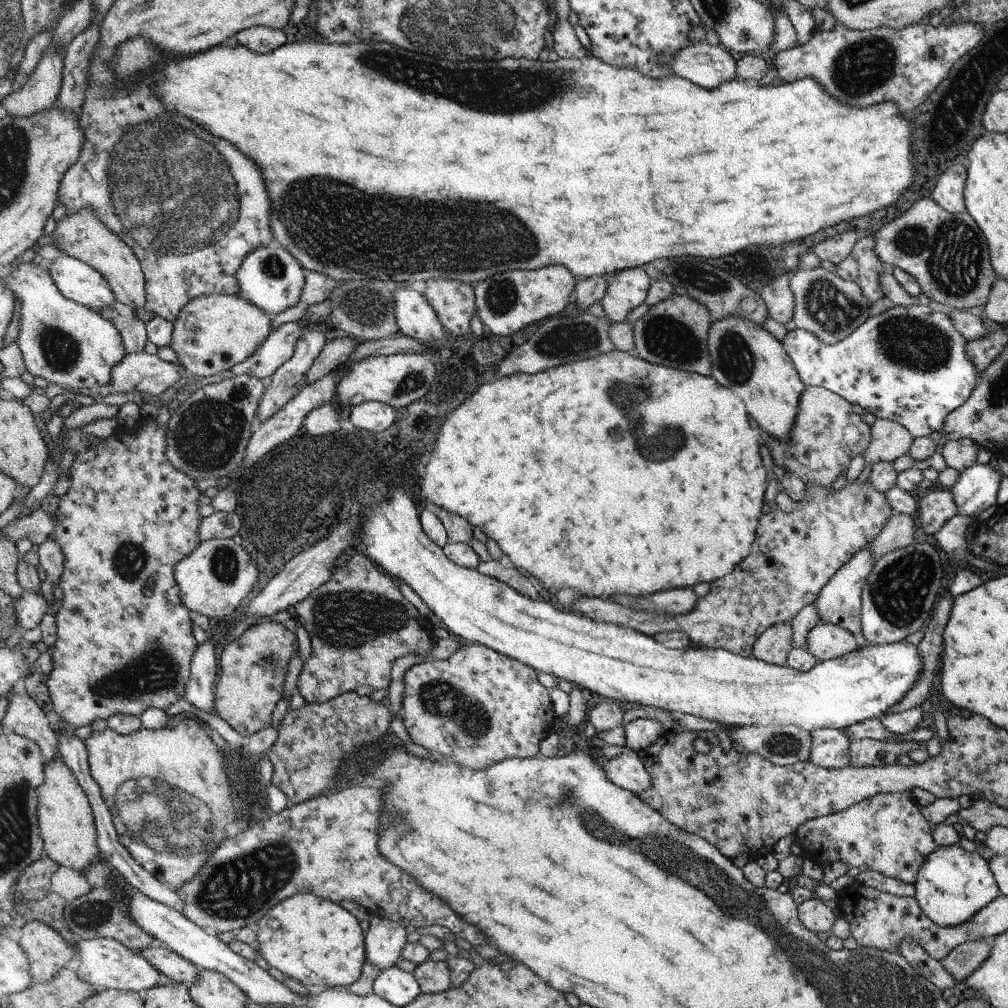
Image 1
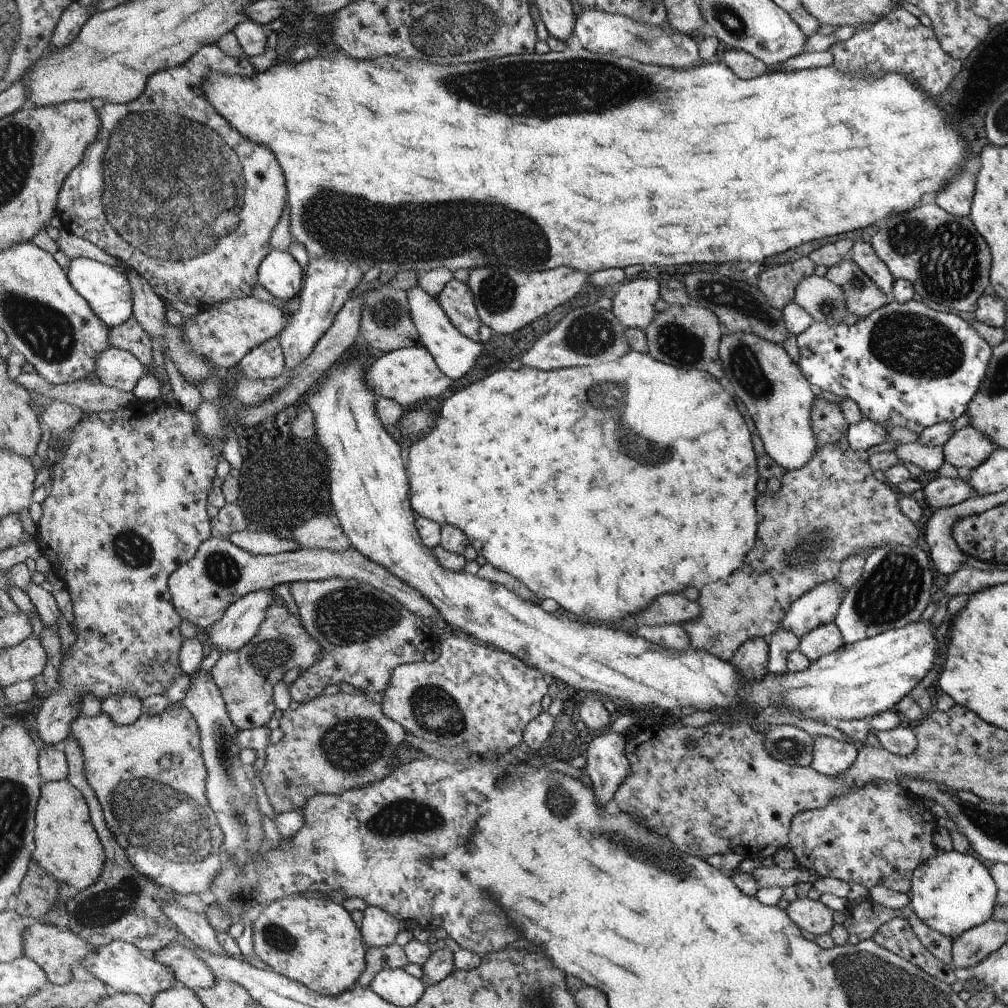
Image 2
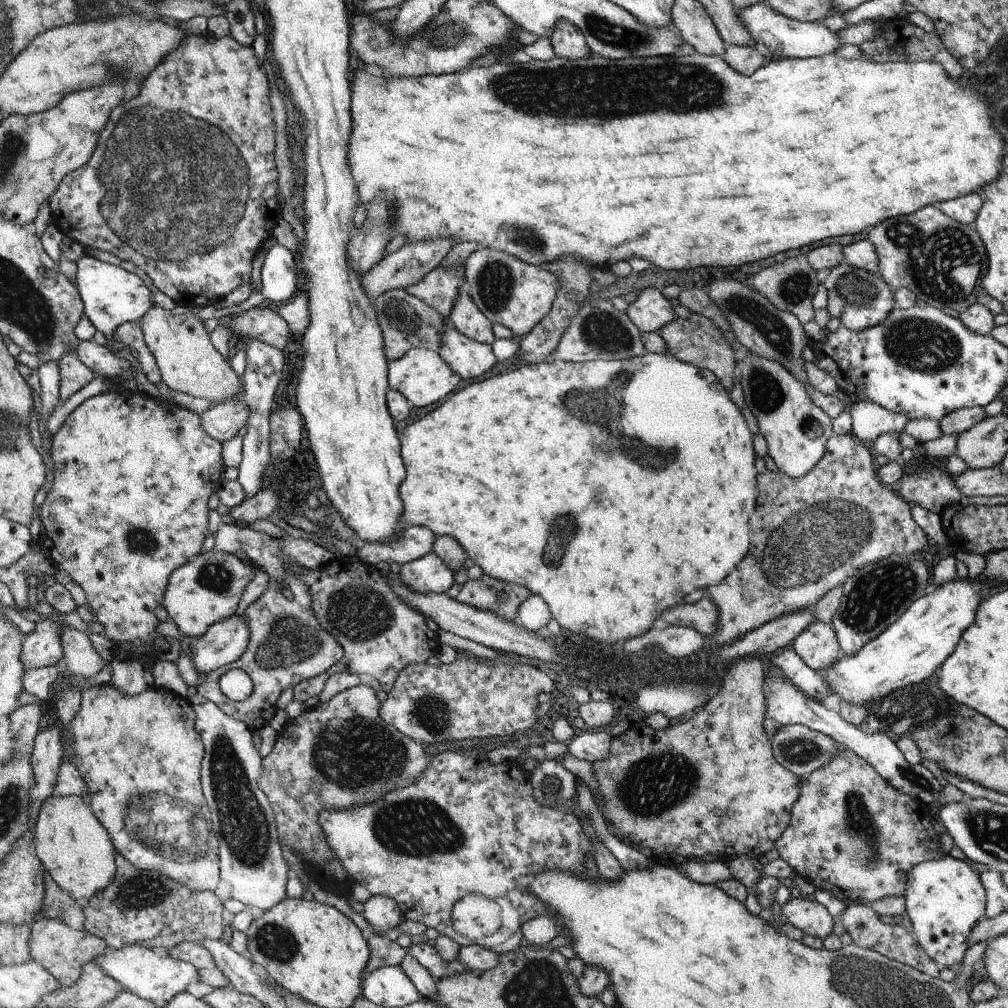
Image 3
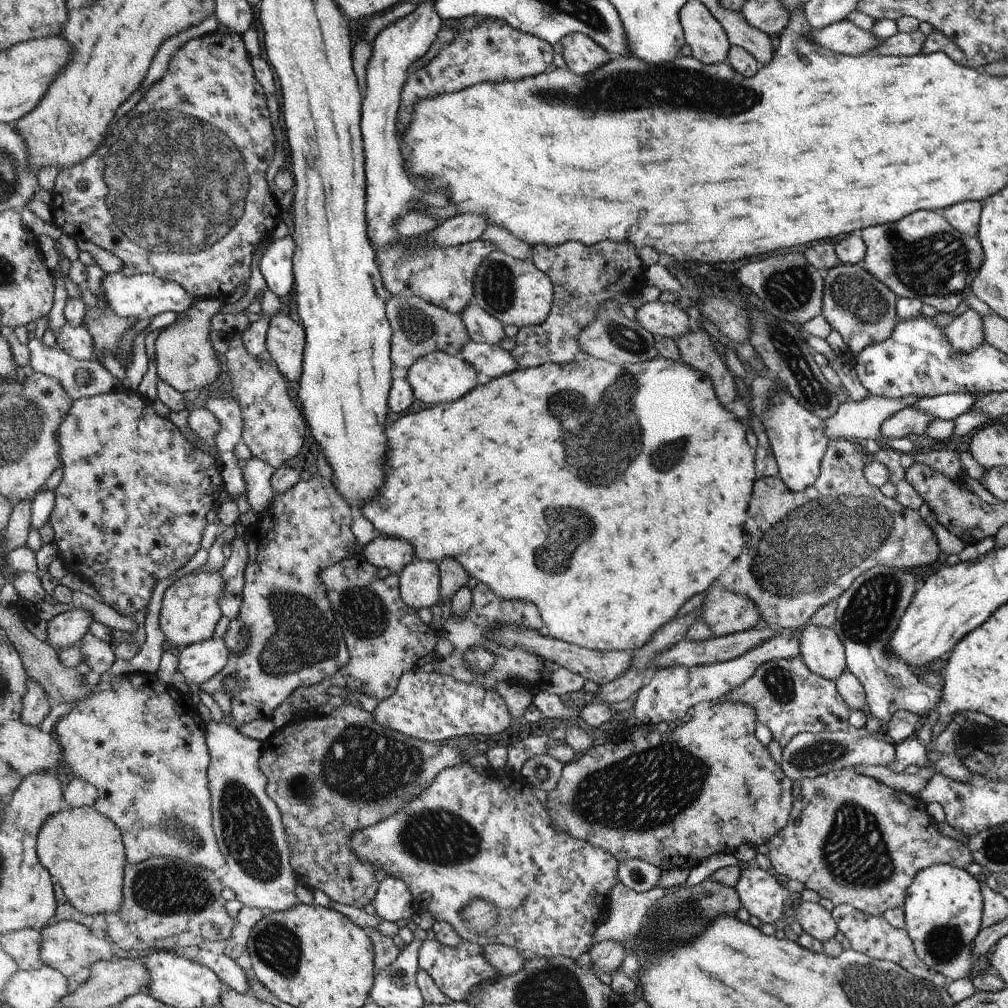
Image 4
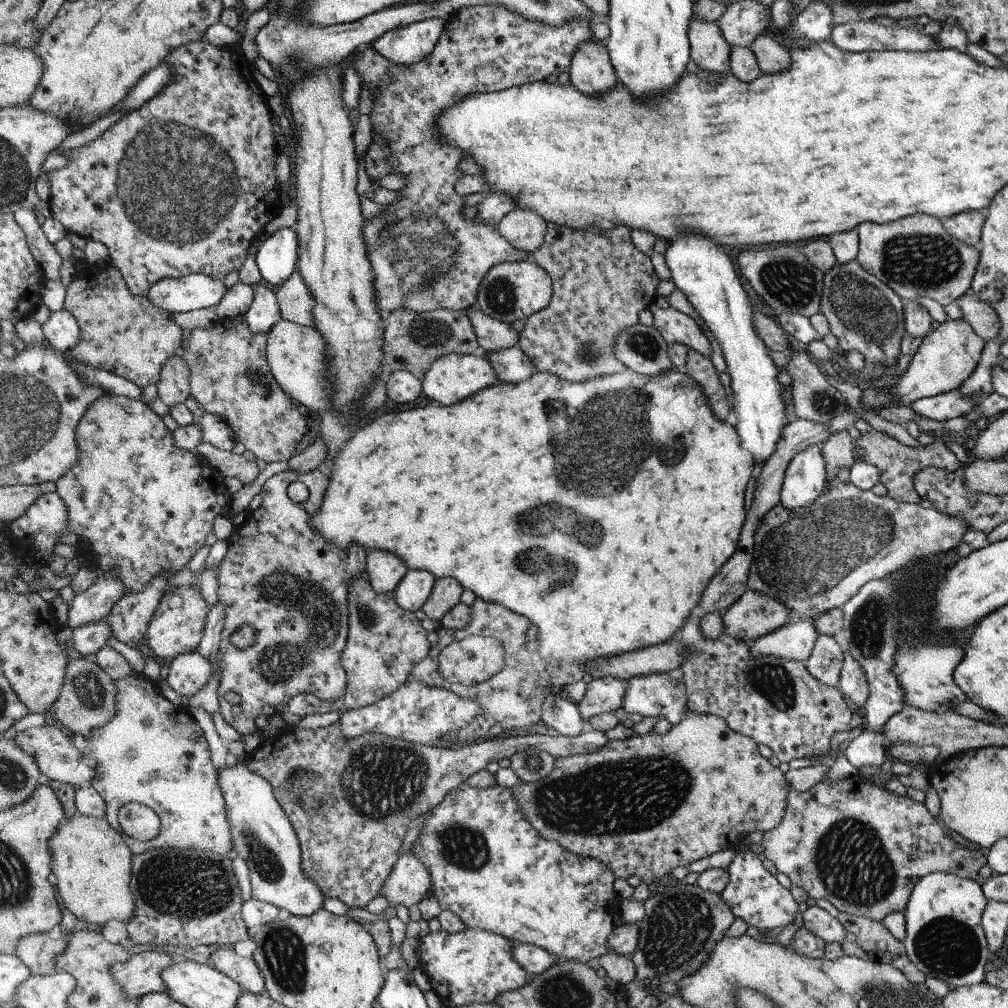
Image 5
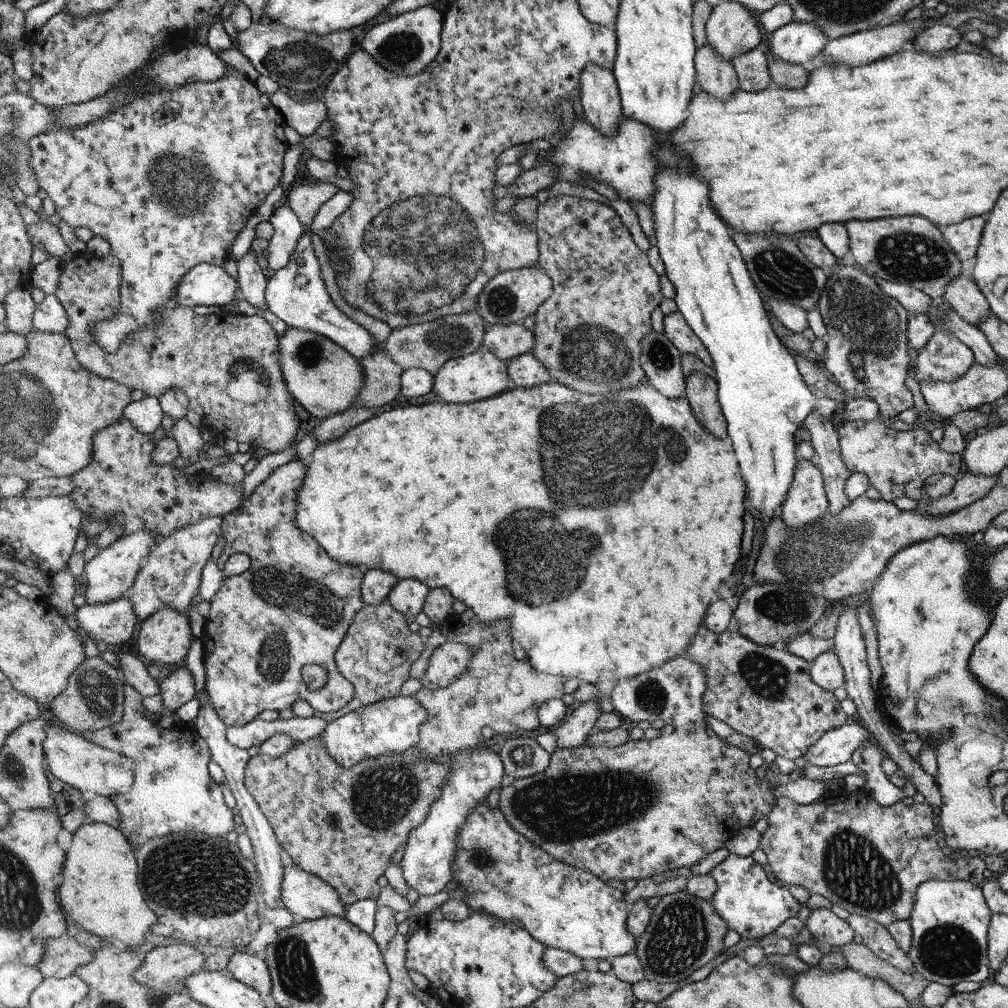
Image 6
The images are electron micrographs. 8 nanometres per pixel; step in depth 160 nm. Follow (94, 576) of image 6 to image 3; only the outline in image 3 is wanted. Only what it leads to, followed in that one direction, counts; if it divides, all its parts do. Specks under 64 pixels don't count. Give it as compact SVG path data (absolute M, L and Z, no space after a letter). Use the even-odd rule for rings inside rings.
M46 619L36 623L32 632L26 635L22 646L22 663L25 670L42 669L60 665L63 658L61 630L66 626Z

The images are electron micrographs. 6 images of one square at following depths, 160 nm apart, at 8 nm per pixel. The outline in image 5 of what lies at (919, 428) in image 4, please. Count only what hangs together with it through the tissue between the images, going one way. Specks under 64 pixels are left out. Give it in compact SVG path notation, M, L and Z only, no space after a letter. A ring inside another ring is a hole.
M954 389L949 393L918 399L910 405L910 408L921 418L944 422L966 416L981 400L964 397L958 389Z

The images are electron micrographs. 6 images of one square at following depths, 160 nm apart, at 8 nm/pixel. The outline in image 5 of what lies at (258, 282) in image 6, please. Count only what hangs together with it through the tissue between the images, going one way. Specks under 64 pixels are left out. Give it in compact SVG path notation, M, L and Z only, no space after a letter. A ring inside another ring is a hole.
M260 284L252 286L255 288L255 295L248 312L244 315L245 321L253 333L268 333L282 319L276 293Z

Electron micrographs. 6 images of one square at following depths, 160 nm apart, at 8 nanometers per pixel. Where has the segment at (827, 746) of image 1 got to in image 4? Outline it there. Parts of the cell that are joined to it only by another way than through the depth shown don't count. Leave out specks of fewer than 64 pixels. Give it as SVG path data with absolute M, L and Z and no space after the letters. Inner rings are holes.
M853 766L796 781L791 820L767 846L767 857L778 875L803 882L805 888L832 900L834 906L848 903L874 916L883 915L888 909L904 908L906 889L920 869L940 863L966 869L974 862L966 844L938 832L938 824L916 798L856 772Z

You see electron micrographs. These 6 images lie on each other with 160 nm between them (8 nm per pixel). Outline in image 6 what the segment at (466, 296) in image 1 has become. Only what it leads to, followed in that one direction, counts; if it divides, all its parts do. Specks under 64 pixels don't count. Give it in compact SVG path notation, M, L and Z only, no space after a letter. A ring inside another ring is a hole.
M512 323L487 326L482 347L508 362L511 358L530 353L534 345L533 332L526 329L522 323Z

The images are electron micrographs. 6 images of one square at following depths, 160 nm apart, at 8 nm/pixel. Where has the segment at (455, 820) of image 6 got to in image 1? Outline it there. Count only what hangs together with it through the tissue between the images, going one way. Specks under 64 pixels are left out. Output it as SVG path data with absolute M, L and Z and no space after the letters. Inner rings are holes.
M370 916L367 934L368 963L381 971L390 969L402 958L409 928L403 923L384 917Z

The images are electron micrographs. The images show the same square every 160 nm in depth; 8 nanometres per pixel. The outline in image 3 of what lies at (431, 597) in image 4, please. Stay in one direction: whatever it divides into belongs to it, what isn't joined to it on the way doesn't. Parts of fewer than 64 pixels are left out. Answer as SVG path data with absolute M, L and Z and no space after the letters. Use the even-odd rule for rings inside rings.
M434 552L398 566L401 581L419 593L446 593L455 583L453 570Z

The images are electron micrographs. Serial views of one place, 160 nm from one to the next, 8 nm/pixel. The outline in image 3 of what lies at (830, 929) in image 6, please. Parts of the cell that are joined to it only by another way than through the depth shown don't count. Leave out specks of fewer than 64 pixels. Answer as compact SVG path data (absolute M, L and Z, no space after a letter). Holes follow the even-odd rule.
M806 897L791 898L781 906L781 911L785 922L800 928L806 935L825 939L833 932L833 916L817 901Z

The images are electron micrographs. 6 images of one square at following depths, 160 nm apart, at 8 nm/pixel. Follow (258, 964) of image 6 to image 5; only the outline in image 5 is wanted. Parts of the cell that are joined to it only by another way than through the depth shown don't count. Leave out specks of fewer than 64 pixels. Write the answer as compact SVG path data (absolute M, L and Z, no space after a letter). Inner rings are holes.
M221 946L212 952L207 964L216 967L216 970L228 975L228 978L235 979L243 991L262 995L266 993L265 978L256 966L254 958L241 957L231 949Z

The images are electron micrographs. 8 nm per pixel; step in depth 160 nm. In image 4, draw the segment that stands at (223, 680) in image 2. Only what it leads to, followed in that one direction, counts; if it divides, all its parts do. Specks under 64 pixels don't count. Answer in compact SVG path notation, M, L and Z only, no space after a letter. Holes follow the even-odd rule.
M318 474L318 478L295 480L290 490L276 495L271 508L253 525L245 528L248 560L244 573L243 601L237 617L231 620L223 636L229 650L228 662L217 675L199 686L202 692L212 695L222 688L227 676L237 676L239 689L233 693L230 707L230 715L234 718L232 725L238 727L262 718L271 720L276 706L280 706L299 686L322 684L350 660L341 621L336 608L328 600L322 572L343 558L358 555L358 551L353 550L358 542L350 531L356 518L355 511L339 495L332 481ZM243 628L247 630L248 642L247 647L239 653Z

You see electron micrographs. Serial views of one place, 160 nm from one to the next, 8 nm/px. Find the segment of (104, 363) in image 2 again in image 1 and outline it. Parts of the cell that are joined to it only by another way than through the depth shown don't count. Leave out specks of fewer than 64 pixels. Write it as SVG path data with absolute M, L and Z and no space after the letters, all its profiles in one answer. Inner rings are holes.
M145 351L127 353L120 366L113 370L110 385L114 392L144 392L157 395L166 392L178 380L190 376L182 363L169 363Z

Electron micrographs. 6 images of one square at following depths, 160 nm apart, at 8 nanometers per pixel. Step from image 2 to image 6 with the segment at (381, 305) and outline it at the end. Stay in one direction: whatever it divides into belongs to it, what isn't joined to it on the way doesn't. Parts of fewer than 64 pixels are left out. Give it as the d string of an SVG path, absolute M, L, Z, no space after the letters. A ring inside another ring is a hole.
M476 311L462 314L444 315L433 321L412 323L398 329L391 329L384 350L403 370L424 369L435 375L451 358L460 358L483 348L486 322Z

